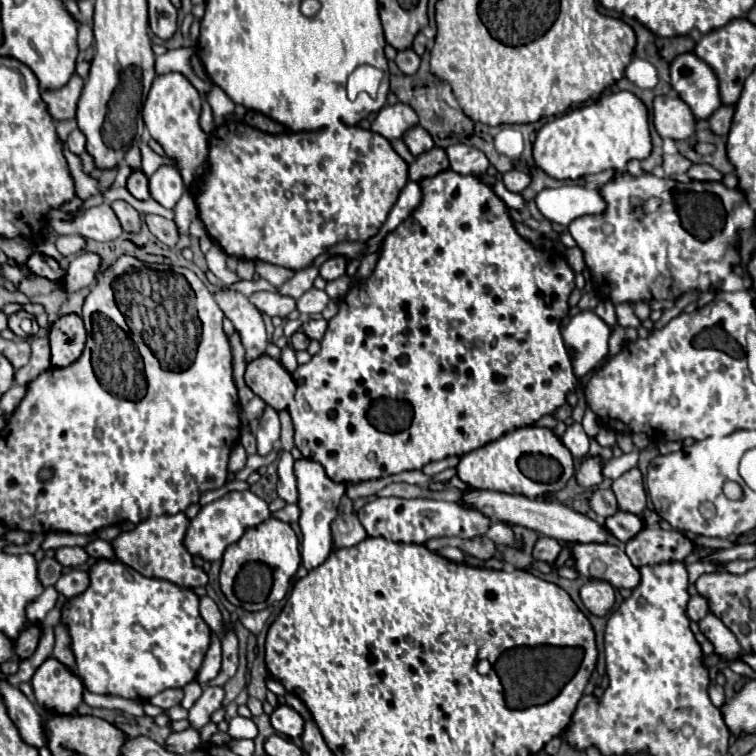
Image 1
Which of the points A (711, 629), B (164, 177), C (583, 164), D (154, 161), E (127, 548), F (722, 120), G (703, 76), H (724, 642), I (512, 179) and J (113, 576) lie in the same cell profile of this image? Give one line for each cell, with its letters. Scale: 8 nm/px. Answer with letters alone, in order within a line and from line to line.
A H
B
C
D
E
F
G
I
J

